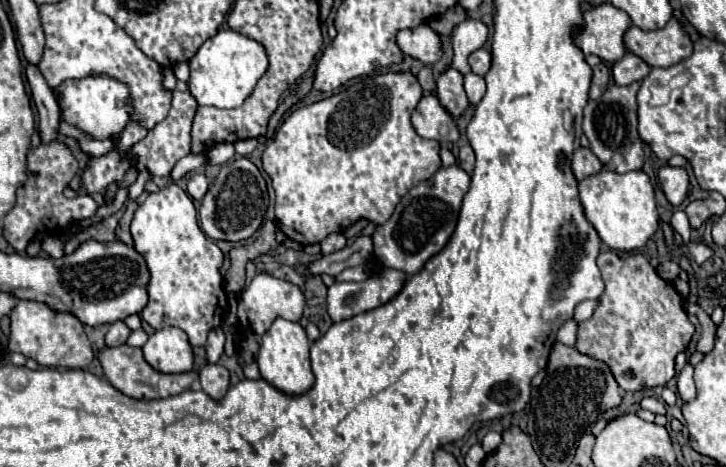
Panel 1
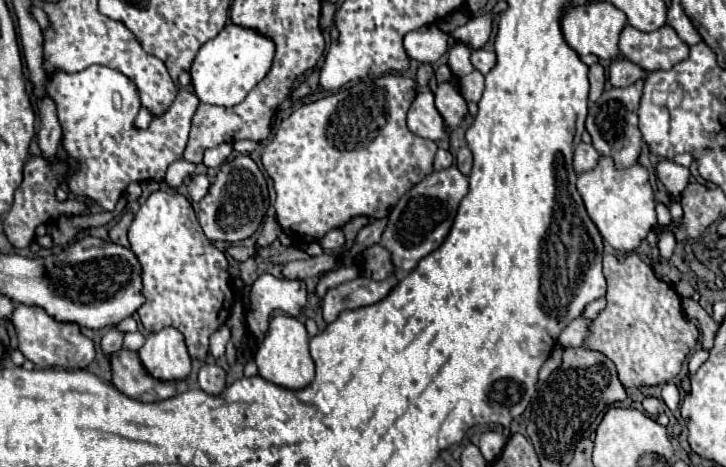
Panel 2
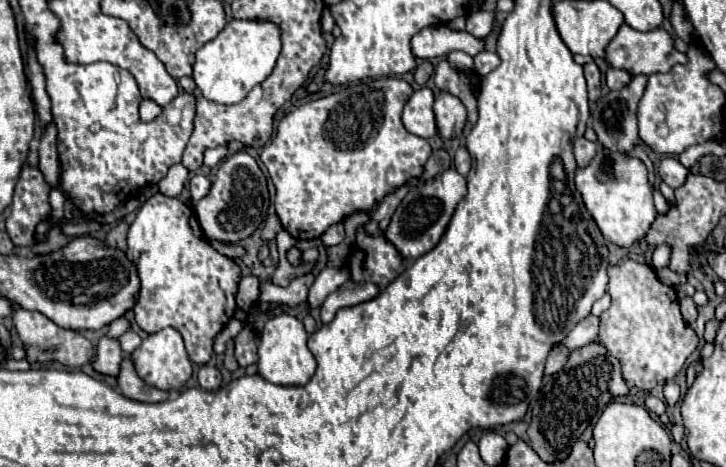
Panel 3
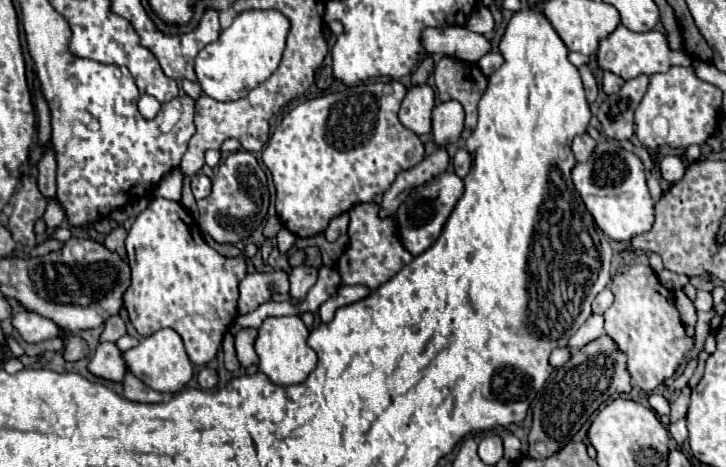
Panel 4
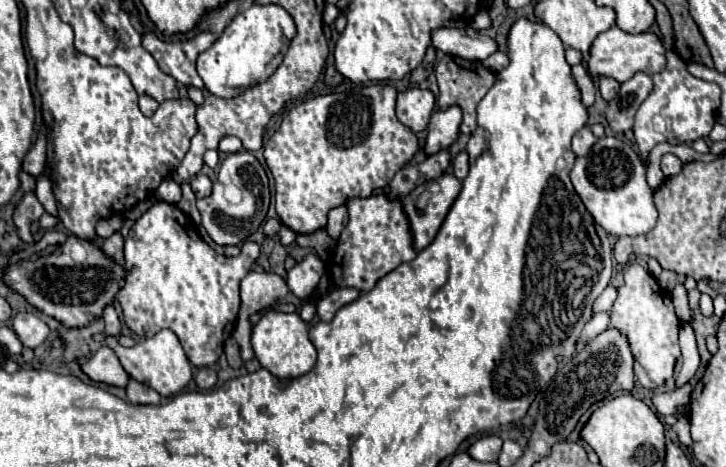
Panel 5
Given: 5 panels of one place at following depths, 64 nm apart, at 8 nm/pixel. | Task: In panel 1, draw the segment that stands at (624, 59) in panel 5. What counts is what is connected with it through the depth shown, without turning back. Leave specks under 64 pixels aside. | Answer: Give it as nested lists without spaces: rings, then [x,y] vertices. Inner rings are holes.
[[[672,18],[664,28],[652,32],[630,26],[624,34],[624,46],[630,54],[642,58],[650,68],[668,68],[692,54],[692,40],[676,18]]]

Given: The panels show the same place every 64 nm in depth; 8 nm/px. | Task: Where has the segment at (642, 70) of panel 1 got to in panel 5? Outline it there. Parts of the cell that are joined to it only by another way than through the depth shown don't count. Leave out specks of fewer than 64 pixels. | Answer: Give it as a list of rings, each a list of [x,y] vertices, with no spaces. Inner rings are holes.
[[[600,78],[600,82],[598,82],[598,90],[606,102],[610,102],[618,94],[618,88],[620,88],[620,84],[614,78]]]

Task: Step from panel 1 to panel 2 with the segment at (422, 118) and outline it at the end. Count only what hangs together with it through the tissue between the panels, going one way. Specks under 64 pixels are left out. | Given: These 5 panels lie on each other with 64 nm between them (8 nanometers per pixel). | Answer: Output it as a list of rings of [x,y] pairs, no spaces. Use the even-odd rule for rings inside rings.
[[[418,92],[410,110],[406,124],[412,134],[428,140],[444,140],[448,138],[448,132],[442,124],[442,118],[434,106],[434,94],[432,92]]]

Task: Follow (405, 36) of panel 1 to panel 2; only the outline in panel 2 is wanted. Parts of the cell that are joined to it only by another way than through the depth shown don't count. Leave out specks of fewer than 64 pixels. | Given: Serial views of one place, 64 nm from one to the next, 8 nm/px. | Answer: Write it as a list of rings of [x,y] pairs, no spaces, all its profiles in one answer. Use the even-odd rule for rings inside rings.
[[[422,26],[412,34],[404,36],[404,48],[410,58],[418,62],[436,62],[454,46],[452,34],[440,30],[438,26]]]

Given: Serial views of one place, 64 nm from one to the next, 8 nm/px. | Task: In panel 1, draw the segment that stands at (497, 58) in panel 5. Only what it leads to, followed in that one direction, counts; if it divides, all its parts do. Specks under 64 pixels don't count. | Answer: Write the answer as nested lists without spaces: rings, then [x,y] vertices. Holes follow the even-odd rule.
[[[480,48],[480,50],[476,50],[476,52],[472,52],[472,54],[470,54],[470,58],[468,58],[468,64],[470,64],[472,72],[476,72],[476,74],[484,76],[484,74],[490,70],[492,56],[490,56],[490,52],[486,52],[484,48]]]

